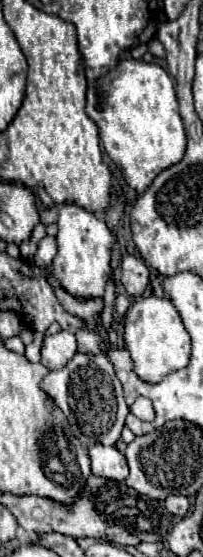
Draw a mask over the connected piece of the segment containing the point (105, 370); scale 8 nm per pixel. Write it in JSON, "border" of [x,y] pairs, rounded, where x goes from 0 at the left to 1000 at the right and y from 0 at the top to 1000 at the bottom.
{"border":[[[379,634],[310,662],[241,666],[212,684],[202,698],[281,731],[330,745],[360,767],[360,785],[419,803],[458,803],[468,795],[498,799],[567,799],[596,785],[596,770],[616,763],[616,749],[635,731],[606,716],[596,688],[557,670],[557,655],[517,637],[419,637]]]}

